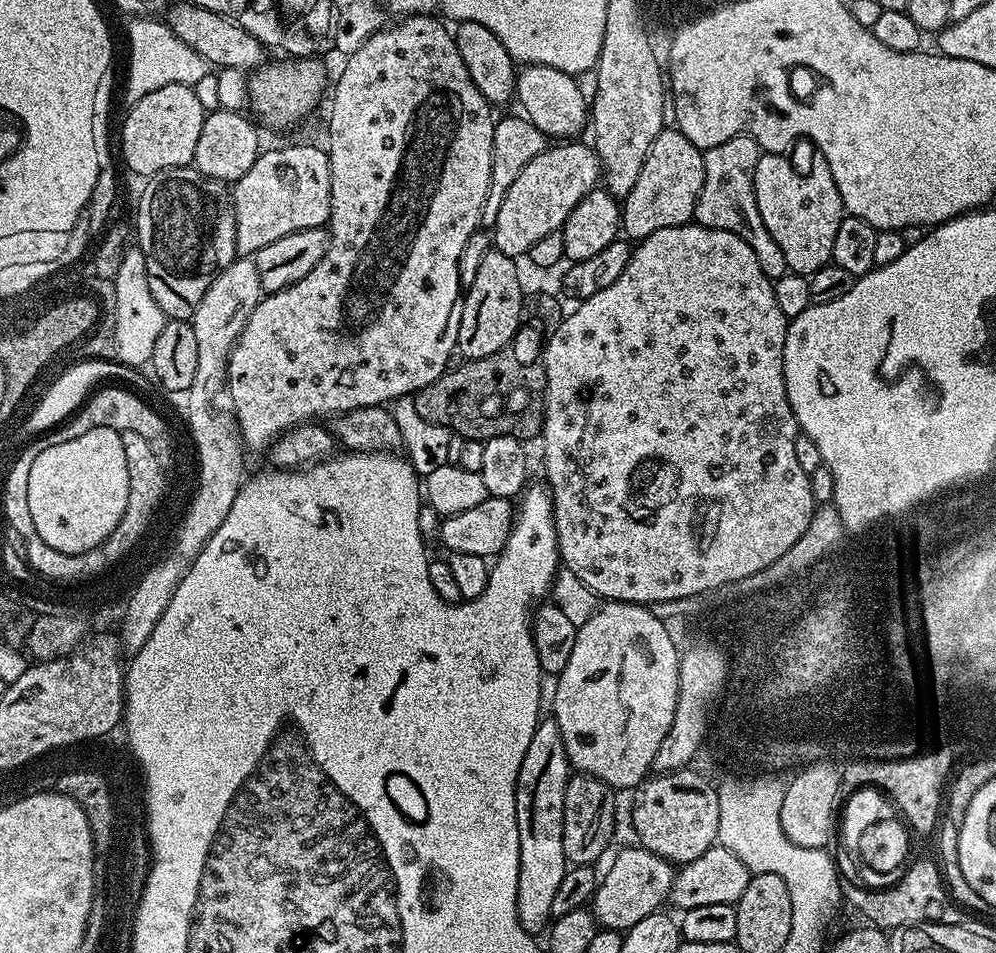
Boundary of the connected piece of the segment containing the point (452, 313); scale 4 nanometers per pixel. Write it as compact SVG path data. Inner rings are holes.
M421 14L419 16L406 16L403 20L393 23L391 26L382 29L368 39L367 42L347 57L348 60L344 64L344 69L340 72L340 77L335 77L334 87L330 92L330 100L332 96L332 113L328 116L328 144L326 143L326 151L328 161L330 162L330 178L332 179L332 197L330 198L330 218L327 222L327 230L330 237L330 243L326 254L322 254L322 262L318 262L318 266L314 266L314 270L310 270L310 274L306 274L306 278L302 278L298 282L294 282L289 288L283 288L277 292L269 292L256 305L255 310L250 314L250 318L246 322L246 326L242 330L242 334L236 340L235 346L228 359L228 393L232 399L232 408L236 412L236 421L240 427L240 435L243 436L245 445L249 449L252 448L256 452L260 452L269 447L273 440L278 439L280 435L287 432L288 429L296 427L297 424L307 424L309 422L319 421L321 418L331 418L340 412L349 412L350 410L358 410L366 406L388 406L393 401L399 399L402 395L415 394L422 391L426 386L430 386L438 379L439 376L449 367L452 352L457 351L456 339L458 338L458 326L460 325L460 317L456 311L458 301L462 296L460 279L458 278L458 262L462 258L462 246L466 246L466 242L481 227L480 215L484 212L484 203L488 197L490 190L490 170L492 169L492 147L494 146L494 130L496 129L496 120L492 112L493 105L489 104L486 98L482 98L482 94L478 90L478 86L474 86L474 82L470 78L470 70L466 70L466 62L462 62L462 54L458 54L458 46L456 45L456 37L450 31L449 25L443 19L435 20L435 15Z

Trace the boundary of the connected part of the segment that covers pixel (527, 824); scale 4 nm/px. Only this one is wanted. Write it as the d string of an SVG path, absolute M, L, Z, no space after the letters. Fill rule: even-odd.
M541 719L534 738L530 738L530 746L526 746L526 758L522 758L516 779L516 821L520 839L518 922L533 934L543 933L549 927L554 894L558 894L558 885L570 867L562 846L564 795L569 779L570 765L560 728L555 719Z

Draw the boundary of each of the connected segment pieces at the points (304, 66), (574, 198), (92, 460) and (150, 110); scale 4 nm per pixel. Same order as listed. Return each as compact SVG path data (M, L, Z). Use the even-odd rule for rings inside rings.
M280 58L277 64L271 62L255 69L248 76L248 98L253 108L272 128L288 128L295 120L308 116L320 99L325 99L330 76L316 58ZM324 87L325 92L324 92Z
M560 142L557 148L545 147L544 152L531 160L518 178L514 178L514 186L506 190L496 226L490 232L495 251L513 258L523 257L534 242L546 238L546 234L560 231L570 210L597 187L602 173L595 147L576 143L580 142Z
M109 428L86 430L86 434L79 438L70 438L70 442L43 450L31 467L29 506L34 527L46 546L54 546L54 550L62 550L62 554L82 554L86 550L94 550L94 546L98 546L111 534L114 526L118 526L129 498L130 474L126 450L119 434Z
M171 84L162 86L162 90L154 90L154 94L146 94L146 98L135 101L131 105L128 117L120 128L120 152L132 172L141 178L157 176L162 170L171 168L187 168L194 158L194 146L198 146L198 134L202 134L202 122L206 109L198 102L195 87L187 84Z

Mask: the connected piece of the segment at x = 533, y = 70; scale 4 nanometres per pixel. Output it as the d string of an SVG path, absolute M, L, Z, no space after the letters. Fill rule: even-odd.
M530 64L519 69L516 77L516 96L524 109L523 115L542 130L545 137L576 138L580 131L585 131L590 120L590 104L586 92L579 88L577 77L550 66Z

